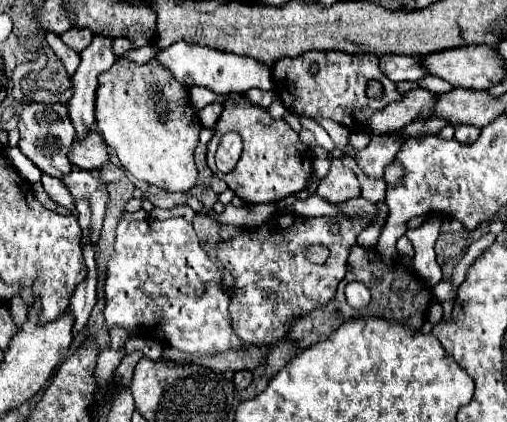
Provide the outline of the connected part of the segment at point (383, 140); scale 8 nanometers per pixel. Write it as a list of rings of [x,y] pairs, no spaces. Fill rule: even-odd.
[[[372,135],[370,143],[366,149],[358,151],[352,149],[352,155],[360,169],[372,177],[372,179],[382,179],[384,167],[396,159],[398,147],[402,147],[404,139],[400,135]]]

